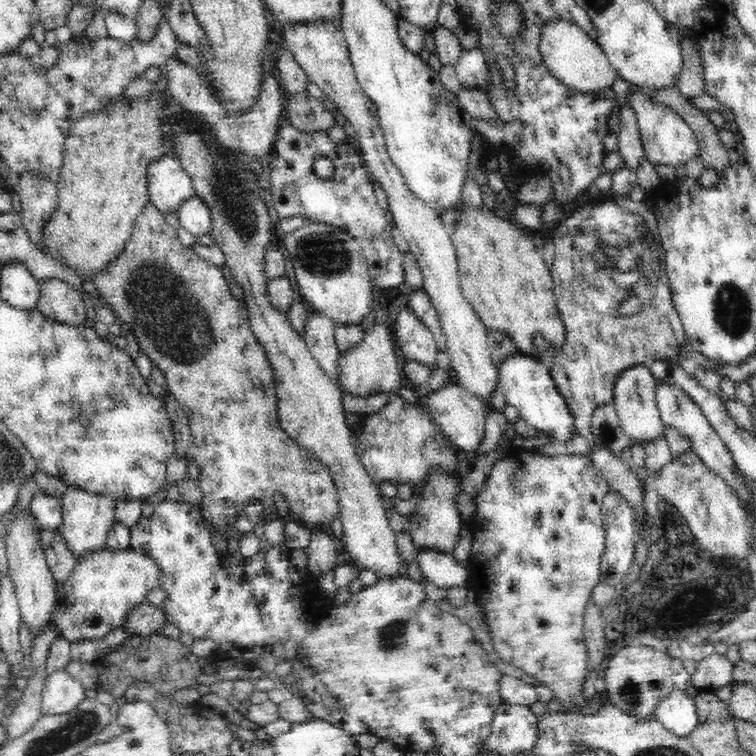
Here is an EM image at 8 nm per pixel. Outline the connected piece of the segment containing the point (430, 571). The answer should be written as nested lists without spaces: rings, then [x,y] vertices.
[[[417,551],[419,572],[430,582],[446,590],[454,587],[466,587],[466,578],[470,569],[460,564],[453,553],[438,551]]]

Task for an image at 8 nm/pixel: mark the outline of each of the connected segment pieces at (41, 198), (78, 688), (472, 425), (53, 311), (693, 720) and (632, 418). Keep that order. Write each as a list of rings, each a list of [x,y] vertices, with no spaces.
[[[26,174],[18,183],[17,196],[21,202],[22,226],[34,247],[45,251],[45,224],[49,222],[59,203],[57,186],[50,179],[38,178],[38,174]]]
[[[60,669],[45,677],[41,711],[44,716],[66,716],[86,698],[83,684]]]
[[[455,381],[446,384],[438,391],[427,391],[422,395],[424,407],[429,411],[434,423],[456,451],[462,450],[466,454],[480,451],[482,439],[485,438],[485,420],[488,407],[476,395],[457,385]]]
[[[58,279],[42,282],[37,310],[64,325],[82,325],[87,319],[82,293]]]
[[[674,689],[664,700],[657,704],[654,719],[675,736],[689,738],[696,732],[700,718],[695,707],[695,700],[685,691]]]
[[[638,365],[622,372],[616,386],[614,386],[614,400],[617,417],[620,426],[626,433],[630,442],[638,442],[645,446],[646,443],[652,443],[653,440],[663,436],[665,424],[661,421],[661,414],[655,399],[657,395],[658,382],[651,374],[649,366]]]

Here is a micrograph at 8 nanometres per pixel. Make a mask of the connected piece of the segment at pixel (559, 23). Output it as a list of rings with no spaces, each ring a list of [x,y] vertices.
[[[558,19],[546,22],[541,32],[539,51],[552,76],[578,92],[607,94],[618,77],[618,72],[610,64],[606,53],[590,34],[570,21]]]

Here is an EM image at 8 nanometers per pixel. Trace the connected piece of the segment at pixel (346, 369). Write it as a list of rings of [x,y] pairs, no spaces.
[[[375,323],[366,330],[366,338],[348,352],[341,353],[339,358],[340,383],[343,393],[349,393],[360,399],[368,399],[374,395],[397,393],[403,378],[398,362],[397,346],[394,344],[391,329],[383,323]]]

